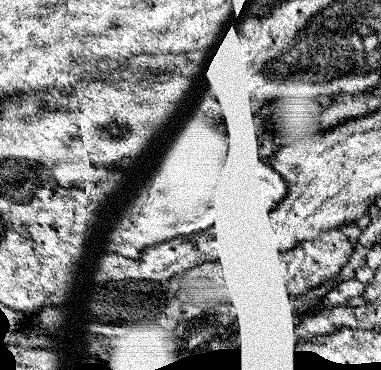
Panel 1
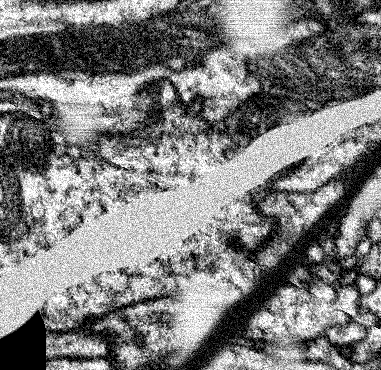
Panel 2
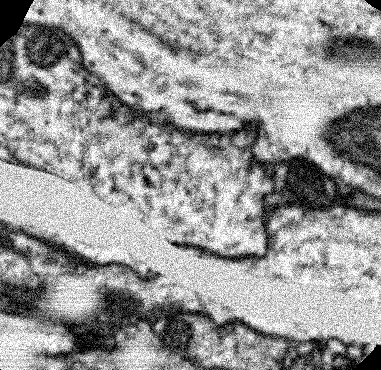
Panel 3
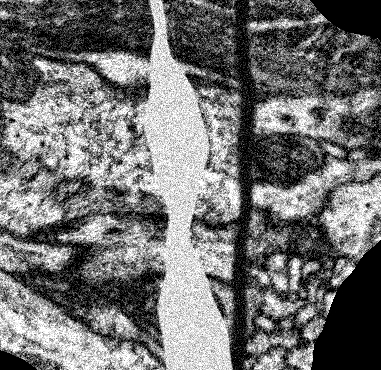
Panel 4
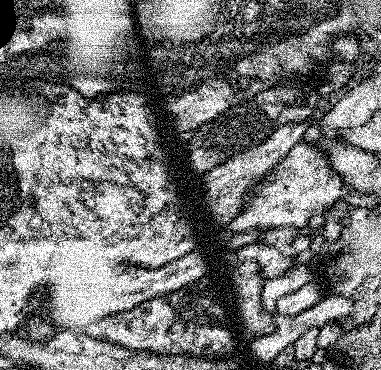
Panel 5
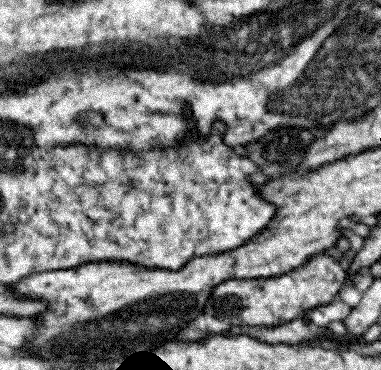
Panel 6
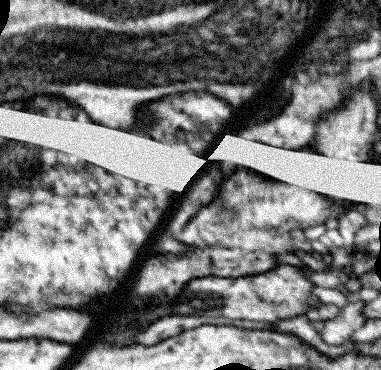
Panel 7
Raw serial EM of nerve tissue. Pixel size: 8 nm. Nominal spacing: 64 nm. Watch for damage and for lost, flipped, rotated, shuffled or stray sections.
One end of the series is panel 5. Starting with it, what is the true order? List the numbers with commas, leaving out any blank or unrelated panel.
5, 4, 7, 2, 6, 1, 3

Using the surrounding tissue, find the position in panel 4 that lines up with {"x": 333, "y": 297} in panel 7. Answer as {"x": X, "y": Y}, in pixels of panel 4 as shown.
{"x": 277, "y": 335}

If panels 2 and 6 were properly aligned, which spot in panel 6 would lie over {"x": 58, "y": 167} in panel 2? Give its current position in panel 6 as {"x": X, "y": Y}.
{"x": 35, "y": 168}

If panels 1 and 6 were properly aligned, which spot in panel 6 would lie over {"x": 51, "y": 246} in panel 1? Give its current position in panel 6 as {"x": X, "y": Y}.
{"x": 39, "y": 220}

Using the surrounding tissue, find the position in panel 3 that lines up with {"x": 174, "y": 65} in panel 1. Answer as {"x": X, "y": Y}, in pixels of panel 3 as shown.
{"x": 226, "y": 49}

